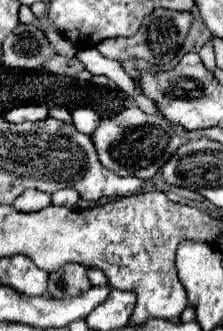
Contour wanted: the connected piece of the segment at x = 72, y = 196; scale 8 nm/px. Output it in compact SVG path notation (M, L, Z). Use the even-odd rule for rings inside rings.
M62 189L62 191L56 191L52 195L52 205L64 205L64 207L72 209L78 203L78 199L80 199L78 191L74 191L74 189Z

